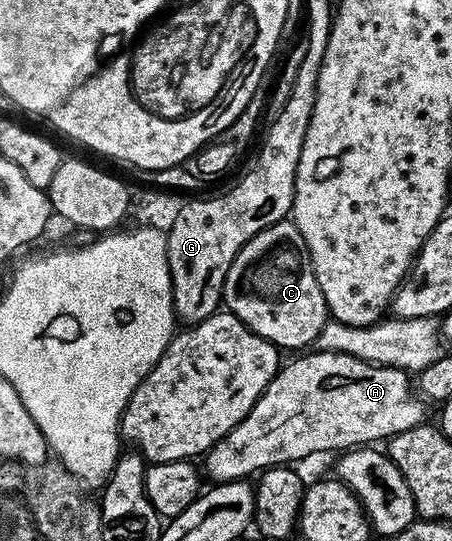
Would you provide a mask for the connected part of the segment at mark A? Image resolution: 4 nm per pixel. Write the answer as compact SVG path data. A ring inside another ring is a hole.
M311 350L306 354L299 354L296 360L291 360L282 365L279 373L269 382L269 386L265 386L265 390L261 394L261 398L257 398L257 402L253 406L253 410L249 410L249 414L245 414L245 418L241 422L237 422L237 426L233 426L233 430L229 430L229 434L225 434L225 438L221 438L213 447L206 452L201 460L201 468L211 482L215 484L227 484L230 480L247 480L256 474L276 466L291 466L296 462L294 460L303 460L306 456L311 456L314 452L335 452L342 453L344 450L350 450L360 446L371 446L375 440L390 441L391 437L401 434L405 430L413 430L419 424L424 423L428 419L424 401L407 385L409 379L408 373L402 368L394 368L393 366L385 366L384 364L370 364L356 356L349 354L341 354L340 352L320 352Z

